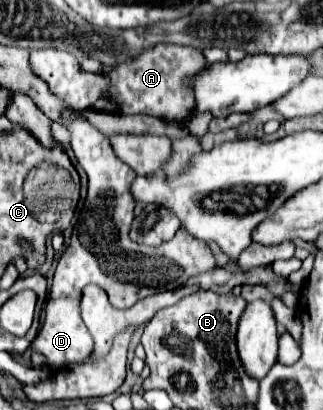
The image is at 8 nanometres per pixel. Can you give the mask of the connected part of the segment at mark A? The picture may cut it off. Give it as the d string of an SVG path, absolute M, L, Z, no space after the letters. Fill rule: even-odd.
M156 45L154 49L144 51L136 59L128 59L122 65L110 69L110 73L86 73L82 71L78 59L60 49L32 49L30 51L30 67L32 71L56 93L68 107L72 109L96 109L110 111L120 115L132 113L148 113L160 117L164 121L186 123L192 109L194 97L184 85L184 77L192 77L206 67L206 59L202 51L194 47L182 45Z

